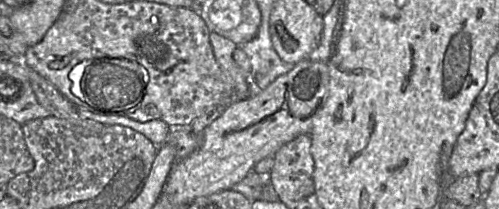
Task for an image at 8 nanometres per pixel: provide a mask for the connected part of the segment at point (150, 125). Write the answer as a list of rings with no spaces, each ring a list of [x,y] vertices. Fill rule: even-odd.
[[[76,107],[78,113],[82,119],[90,119],[98,122],[102,125],[121,125],[128,127],[143,134],[148,138],[154,145],[161,146],[168,139],[168,134],[171,131],[170,126],[168,126],[162,120],[152,120],[149,122],[138,122],[127,117],[122,116],[106,116],[96,114],[85,110],[83,107]]]

